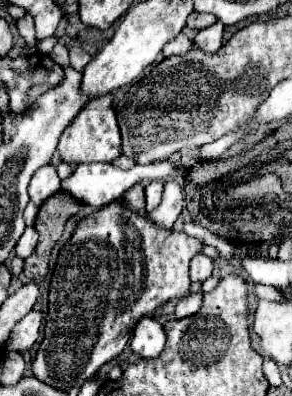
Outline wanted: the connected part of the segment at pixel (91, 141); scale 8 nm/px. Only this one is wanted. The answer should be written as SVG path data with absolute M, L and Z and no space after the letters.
M112 95L98 97L74 117L74 121L64 129L60 137L58 153L60 159L72 167L80 163L112 163L116 157L122 155L122 137L112 107Z

